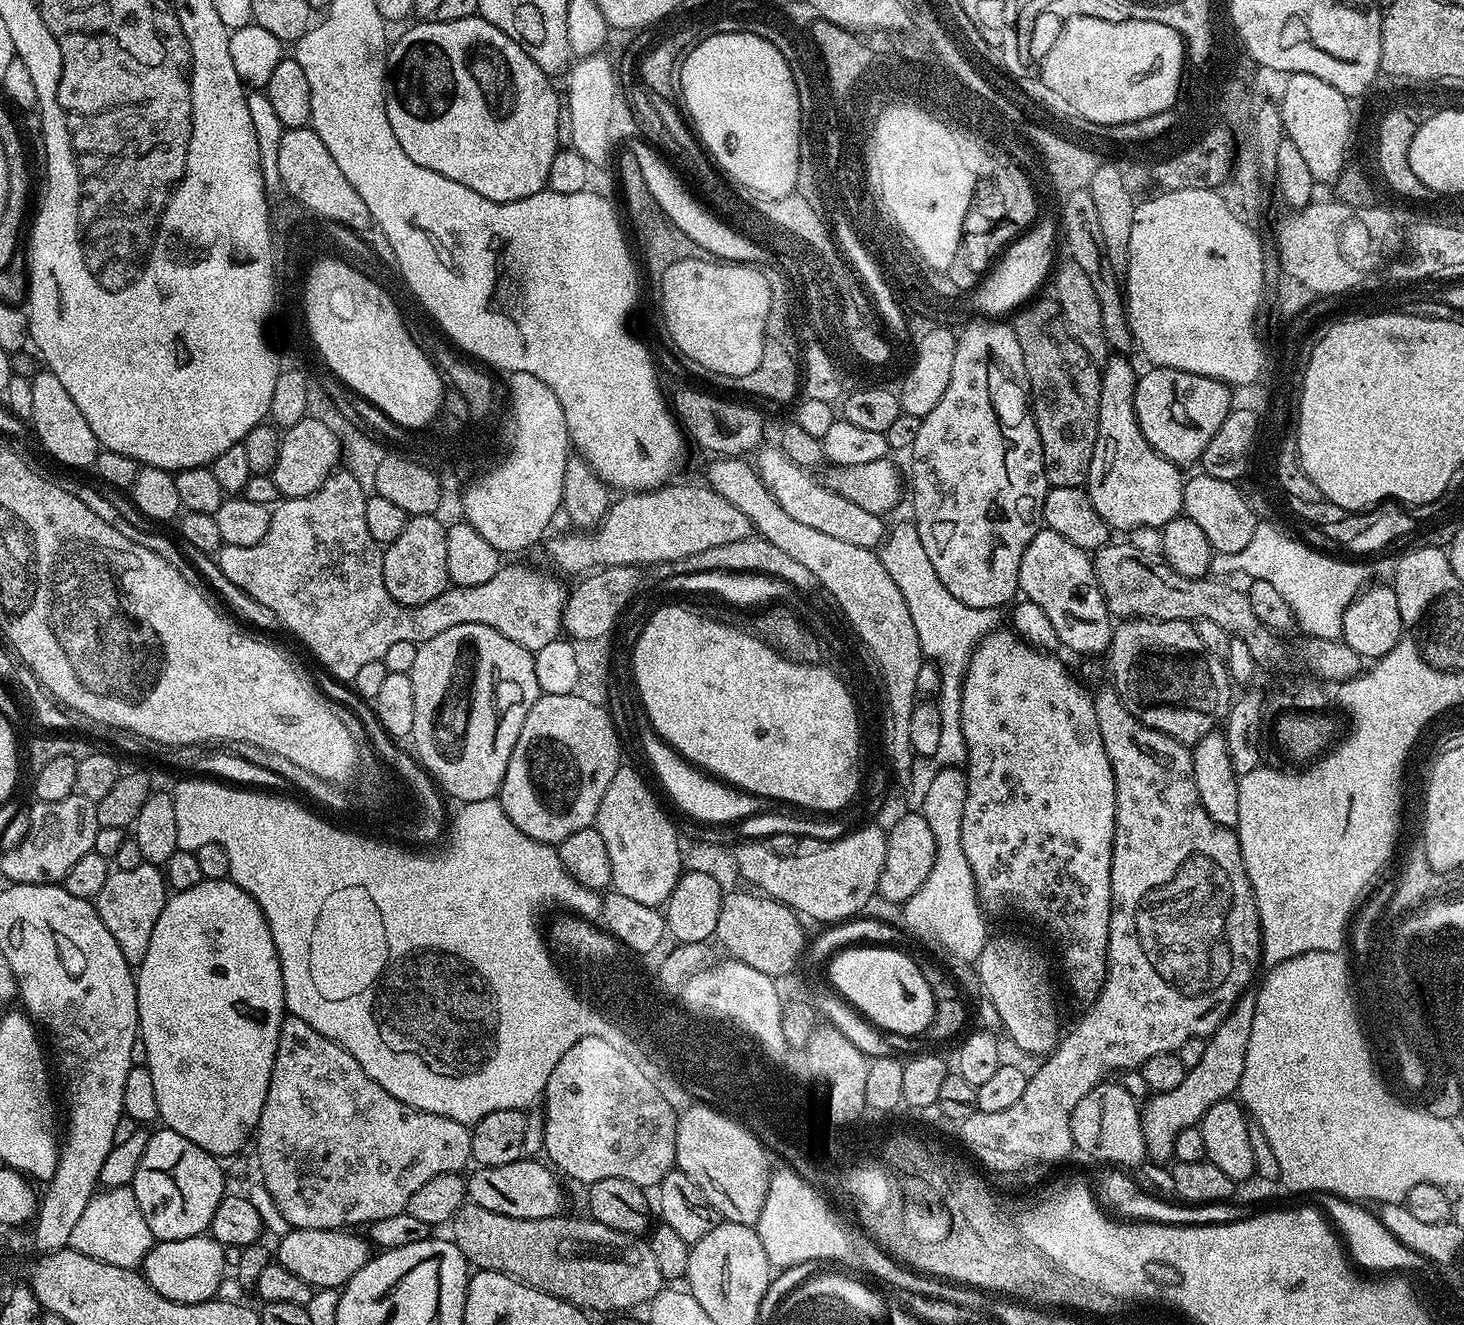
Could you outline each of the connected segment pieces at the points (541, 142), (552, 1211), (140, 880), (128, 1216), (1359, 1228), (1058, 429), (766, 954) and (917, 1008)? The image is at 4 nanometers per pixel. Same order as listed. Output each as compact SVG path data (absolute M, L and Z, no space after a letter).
M477 14L470 18L457 20L429 19L427 22L416 22L413 28L408 28L400 37L395 37L394 43L388 49L386 65L386 83L384 97L386 98L386 118L390 118L390 130L394 130L394 138L406 150L406 155L418 166L426 166L426 170L434 170L434 174L442 174L442 178L450 178L450 182L462 182L462 186L470 186L474 194L482 194L482 198L490 198L494 202L514 202L518 198L530 198L530 194L545 191L550 174L550 162L554 162L554 154L562 147L560 128L562 132L562 96L556 93L553 81L534 63L534 58L518 46L498 26Z
M521 1158L506 1162L506 1166L477 1167L477 1172L466 1180L467 1199L486 1210L494 1210L494 1214L506 1214L506 1218L550 1218L561 1215L561 1181L547 1163L544 1165L540 1162L536 1158Z
M145 862L135 870L109 871L106 886L102 886L94 903L98 918L102 918L106 930L114 934L114 942L118 942L118 950L122 950L122 958L126 958L128 964L138 966L142 958L146 958L150 934L154 934L158 914L162 914L169 895L170 889L164 883L164 873L155 864Z
M131 1187L109 1188L97 1191L86 1206L82 1218L78 1218L74 1231L70 1233L68 1247L86 1254L86 1258L98 1258L98 1262L110 1262L110 1266L139 1269L154 1239Z
M1321 1193L1318 1200L1319 1207L1339 1232L1349 1257L1359 1269L1364 1268L1368 1272L1375 1272L1384 1266L1414 1266L1417 1269L1420 1266L1424 1270L1427 1269L1428 1261L1425 1256L1410 1250L1394 1238L1394 1234L1382 1224L1379 1215L1366 1210L1365 1205L1328 1193Z
M1055 298L1038 299L1024 304L1011 317L1010 323L1018 338L1018 346L1022 346L1022 358L1026 362L1030 407L1042 442L1046 478L1049 485L1054 488L1058 486L1078 488L1087 481L1090 458L1094 454L1094 442L1098 438L1100 368L1086 354L1086 350L1082 350L1082 346L1078 346L1078 342L1074 342Z
M755 890L740 891L729 891L725 895L722 910L718 910L715 939L720 940L731 959L746 962L746 966L754 966L754 970L762 970L767 976L781 978L787 972L797 971L806 951L801 917L770 896Z
M889 946L850 947L837 953L828 961L826 975L828 974L833 986L837 988L833 989L857 1012L861 1013L865 1020L892 1036L915 1038L919 1032L920 1035L927 1033L930 1022L934 1018L937 1000L930 992L930 986L926 984L917 961L902 951L904 950L899 947Z

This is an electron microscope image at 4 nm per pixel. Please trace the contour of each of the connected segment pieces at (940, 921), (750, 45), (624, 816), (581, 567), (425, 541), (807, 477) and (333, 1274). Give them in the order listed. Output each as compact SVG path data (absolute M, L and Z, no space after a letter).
M960 766L941 767L934 778L927 781L923 793L924 801L919 811L929 823L930 830L934 830L936 853L926 882L922 882L920 889L902 905L904 920L910 931L941 944L950 955L976 962L982 954L984 943L990 939L990 931L986 913L976 894L970 862L966 862L966 853L962 851L962 810L966 806L968 793L965 769Z
M726 32L706 38L700 45L690 50L685 62L686 67L683 68L682 73L682 103L685 104L683 107L686 113L690 118L694 118L699 143L706 149L707 155L719 165L724 175L735 181L741 189L759 192L761 197L782 197L790 194L794 188L795 178L798 176L799 98L794 74L786 64L786 58L766 38L748 32Z
M622 766L610 778L602 806L598 806L594 827L606 842L612 871L611 887L633 901L659 909L667 905L674 886L680 880L682 867L677 825L664 813L652 788L628 766Z
M669 482L663 488L621 495L624 497L609 507L597 527L572 530L569 536L549 539L548 560L553 564L551 567L565 577L579 577L603 567L668 566L687 556L702 554L702 550L714 550L714 546L726 546L726 542L738 542L753 535L750 518L746 518L738 506L730 506L722 494L703 483L676 483Z
M435 515L410 516L406 522L406 530L402 530L402 534L398 534L398 538L394 538L394 542L387 545L382 552L382 574L386 582L386 590L390 590L390 594L400 604L411 608L422 606L426 602L438 598L438 594L442 594L450 586L446 570L446 534L448 529L445 521L436 519L440 518Z
M764 446L755 453L754 467L759 472L762 482L770 490L770 494L794 518L794 522L802 522L802 526L811 526L822 534L838 538L863 548L879 549L884 543L886 522L884 516L870 514L870 510L862 510L858 502L850 502L850 498L842 498L842 494L833 492L827 483L812 480L813 473L807 468L798 466L778 446Z
M289 1227L288 1231L279 1237L280 1240L274 1244L274 1260L275 1263L286 1266L286 1270L290 1270L290 1274L302 1278L311 1284L316 1290L339 1290L347 1284L350 1278L354 1278L354 1274L358 1274L358 1270L362 1270L362 1266L366 1266L366 1262L370 1258L370 1244L363 1235L355 1236L357 1233L352 1230L306 1230L305 1228Z

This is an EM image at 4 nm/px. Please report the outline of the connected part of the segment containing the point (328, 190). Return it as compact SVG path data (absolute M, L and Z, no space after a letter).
M314 128L285 129L279 143L278 172L283 189L324 221L343 224L359 234L367 233L373 225L365 200L347 181Z

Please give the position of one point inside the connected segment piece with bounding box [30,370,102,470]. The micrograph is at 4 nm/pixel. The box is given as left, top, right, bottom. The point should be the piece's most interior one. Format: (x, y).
(62, 429)

